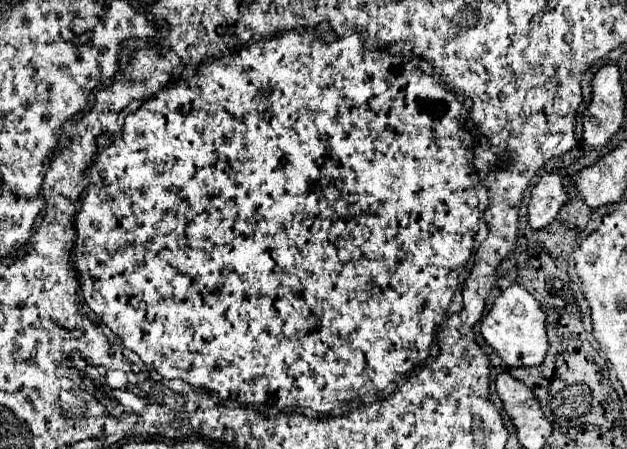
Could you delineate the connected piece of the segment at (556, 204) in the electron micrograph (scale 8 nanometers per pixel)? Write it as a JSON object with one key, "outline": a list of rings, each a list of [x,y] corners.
{"outline":[[[541,174],[539,182],[531,190],[529,200],[529,226],[533,230],[547,226],[565,204],[567,194],[557,174]]]}

